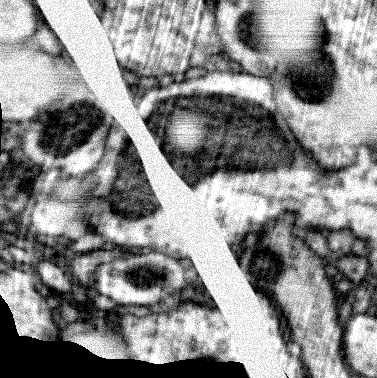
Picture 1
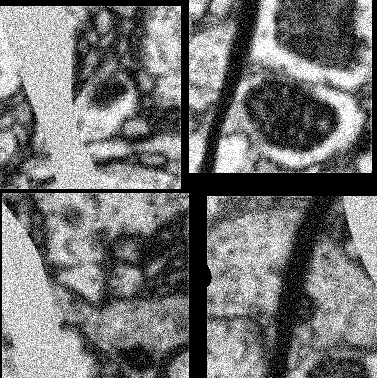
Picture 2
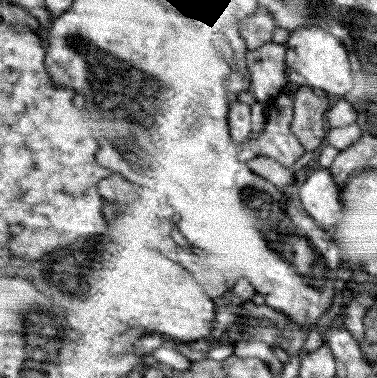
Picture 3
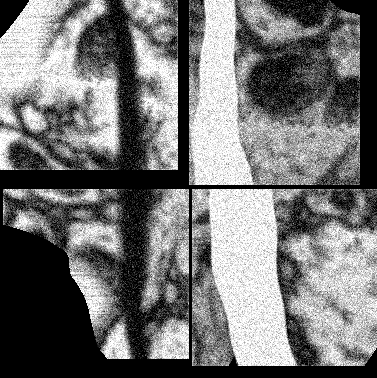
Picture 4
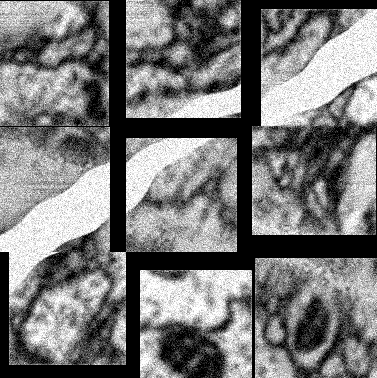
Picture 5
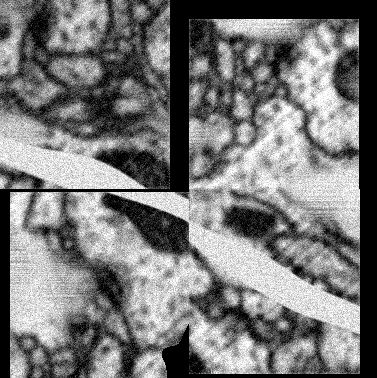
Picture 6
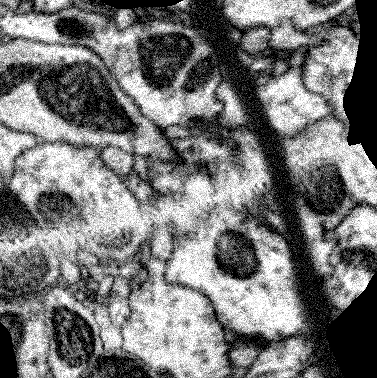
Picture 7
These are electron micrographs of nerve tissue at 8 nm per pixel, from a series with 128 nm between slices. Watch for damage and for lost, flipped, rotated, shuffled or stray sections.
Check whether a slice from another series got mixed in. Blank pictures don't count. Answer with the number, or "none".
3

